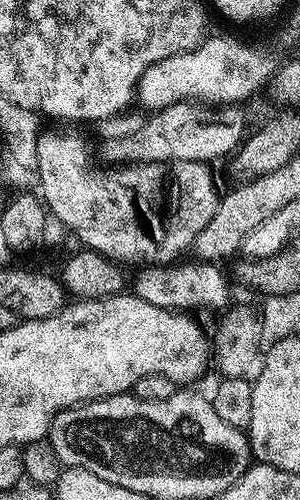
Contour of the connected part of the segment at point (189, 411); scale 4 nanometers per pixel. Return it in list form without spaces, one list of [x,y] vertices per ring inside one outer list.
[[[176,390],[172,398],[164,398],[164,402],[144,402],[133,394],[105,396],[103,400],[91,400],[89,404],[65,408],[54,421],[57,424],[70,424],[70,420],[78,420],[78,416],[150,416],[150,420],[158,420],[158,424],[174,424],[174,420],[194,420],[194,429],[206,435],[208,444],[218,444],[218,448],[230,448],[230,452],[238,452],[242,460],[252,460],[247,433],[222,421],[207,397],[205,400],[198,392],[186,391],[190,390]]]

